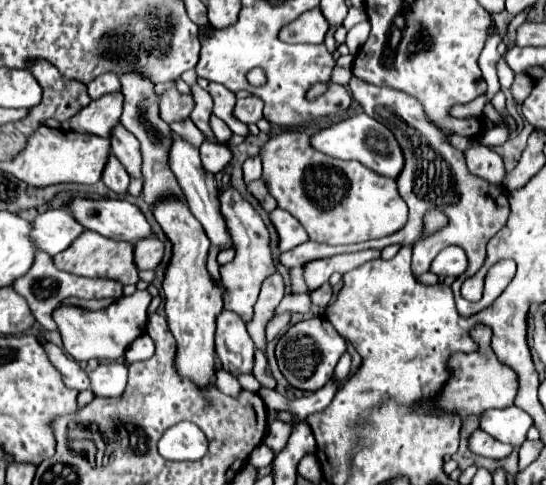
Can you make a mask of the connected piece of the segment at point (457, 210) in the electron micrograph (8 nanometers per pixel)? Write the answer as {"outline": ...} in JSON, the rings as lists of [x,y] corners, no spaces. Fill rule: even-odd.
{"outline":[[[353,76],[353,80],[349,82],[349,90],[353,94],[353,98],[361,104],[363,112],[375,120],[379,120],[381,124],[385,124],[387,128],[391,128],[391,132],[395,134],[397,142],[403,148],[405,154],[405,168],[397,180],[397,188],[399,194],[403,196],[403,200],[409,206],[409,222],[395,234],[385,236],[381,240],[367,240],[363,244],[351,244],[351,246],[327,246],[327,244],[315,244],[315,242],[305,242],[289,252],[281,254],[281,264],[287,268],[295,268],[295,266],[303,266],[307,264],[307,260],[319,260],[319,258],[327,258],[327,256],[335,256],[335,254],[343,254],[343,252],[359,252],[359,250],[383,250],[391,244],[413,244],[413,274],[419,278],[423,272],[429,270],[431,260],[435,260],[435,256],[455,244],[461,246],[467,252],[469,258],[469,268],[467,272],[462,274],[451,285],[453,291],[456,308],[463,317],[469,317],[489,308],[497,296],[507,288],[507,284],[511,282],[511,278],[515,276],[515,262],[513,260],[503,260],[497,262],[485,278],[485,292],[483,298],[477,302],[470,302],[461,295],[461,286],[465,282],[465,278],[471,278],[483,264],[485,264],[485,256],[487,256],[487,242],[491,240],[491,236],[495,236],[509,218],[509,202],[507,202],[507,194],[503,190],[503,186],[495,186],[489,184],[477,176],[473,176],[467,166],[465,166],[465,156],[463,152],[455,150],[453,146],[445,144],[447,136],[439,130],[435,130],[425,114],[421,104],[413,98],[407,96],[405,92],[393,90],[393,88],[379,88],[373,84],[367,84],[363,80],[359,80],[357,76]],[[437,208],[441,212],[445,212],[449,216],[449,226],[439,230],[437,234],[429,236],[429,238],[421,238],[421,230],[423,230],[423,216],[427,210]]]}

